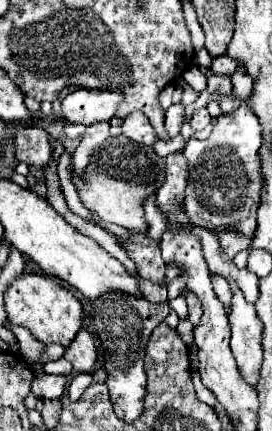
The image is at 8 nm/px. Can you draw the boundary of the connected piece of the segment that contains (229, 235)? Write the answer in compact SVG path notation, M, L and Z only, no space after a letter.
M225 228L225 230L219 230L215 234L217 234L217 238L219 238L219 242L221 242L227 256L235 256L237 252L247 250L253 244L253 236L245 236L239 230L227 230Z

